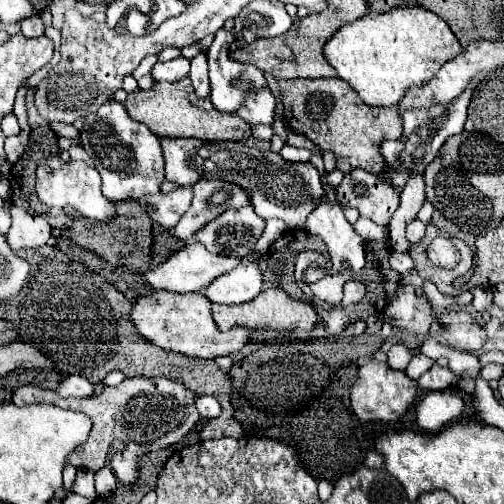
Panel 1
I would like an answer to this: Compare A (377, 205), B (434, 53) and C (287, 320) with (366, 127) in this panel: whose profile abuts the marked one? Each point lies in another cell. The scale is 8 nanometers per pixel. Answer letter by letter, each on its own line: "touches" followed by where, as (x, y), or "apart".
A: touches (364, 170)
B: touches (359, 96)
C: apart

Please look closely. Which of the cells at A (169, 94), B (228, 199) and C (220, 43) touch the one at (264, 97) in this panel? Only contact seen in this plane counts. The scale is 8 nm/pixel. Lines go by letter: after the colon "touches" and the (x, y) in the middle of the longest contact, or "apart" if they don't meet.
A: touches (243, 119)
B: apart
C: touches (247, 94)

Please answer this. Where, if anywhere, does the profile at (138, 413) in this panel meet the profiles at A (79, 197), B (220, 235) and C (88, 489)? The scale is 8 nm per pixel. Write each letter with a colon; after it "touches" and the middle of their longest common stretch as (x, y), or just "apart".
A: apart
B: apart
C: touches (87, 468)

